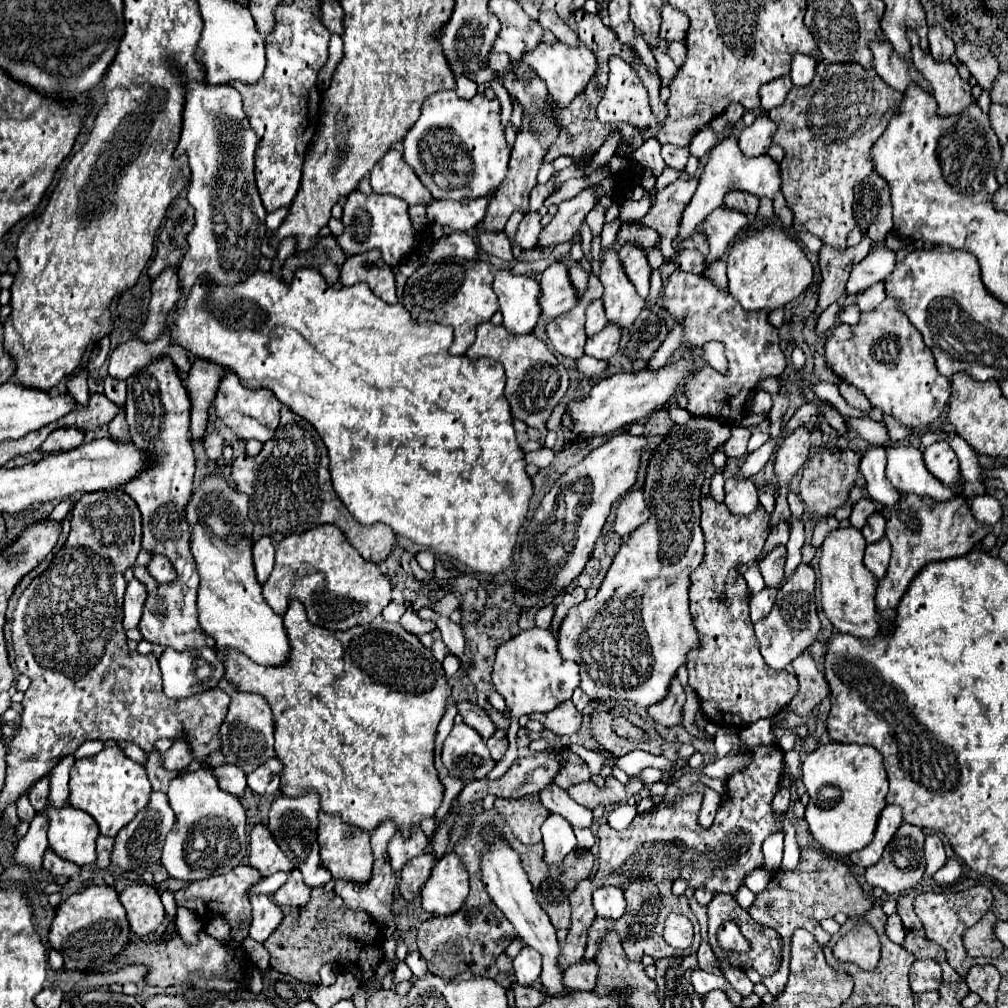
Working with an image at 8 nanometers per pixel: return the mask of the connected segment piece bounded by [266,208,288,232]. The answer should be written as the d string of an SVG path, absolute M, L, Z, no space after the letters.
M282 208L282 210L276 210L276 212L272 212L272 214L266 216L266 226L268 226L270 232L276 232L278 230L278 226L282 224L286 212L288 212L288 208Z

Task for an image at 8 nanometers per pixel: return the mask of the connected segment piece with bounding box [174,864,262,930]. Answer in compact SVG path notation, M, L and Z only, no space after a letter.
M240 864L234 870L230 870L228 874L220 874L220 876L212 876L212 878L204 878L204 880L196 880L192 884L188 884L186 888L178 890L174 894L174 900L178 906L188 908L192 914L198 914L200 918L208 918L208 916L222 916L224 920L228 920L230 928L240 928L252 922L252 906L250 906L250 896L248 890L258 884L262 880L262 874L248 866L248 864Z

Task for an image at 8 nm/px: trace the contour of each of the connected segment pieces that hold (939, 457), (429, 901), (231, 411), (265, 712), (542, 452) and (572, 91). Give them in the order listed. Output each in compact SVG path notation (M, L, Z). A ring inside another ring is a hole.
M934 442L924 450L924 460L928 460L926 468L938 480L948 486L956 486L960 482L960 464L956 452L948 442Z
M454 852L444 854L422 888L422 908L432 916L458 912L468 896L468 874Z
M226 372L214 400L216 414L220 420L240 438L240 440L258 440L266 442L272 438L278 422L280 422L280 400L274 396L270 388L246 388L238 376Z
M222 676L218 682L218 688L230 694L230 708L228 714L220 726L220 740L222 740L222 754L226 756L226 762L242 768L246 774L254 772L258 766L268 762L276 756L274 750L274 714L270 704L264 700L264 696L242 692L234 688L234 684ZM222 682L222 684L220 684Z
M540 448L536 452L528 452L526 454L526 462L528 464L536 464L538 468L546 468L550 464L552 456L554 456L554 450L552 448Z
M562 42L556 46L548 46L548 48L546 44L540 44L534 52L526 52L526 56L522 58L522 64L530 64L536 70L536 74L546 82L548 92L558 108L566 108L586 88L586 84L590 82L598 66L594 52L586 50L584 46L570 48Z

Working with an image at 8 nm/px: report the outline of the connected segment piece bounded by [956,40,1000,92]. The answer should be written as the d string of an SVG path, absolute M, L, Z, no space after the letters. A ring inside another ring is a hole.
M968 40L956 46L956 56L970 68L970 74L978 80L978 84L990 92L994 86L994 80L1000 74L998 60L986 48L974 46Z

